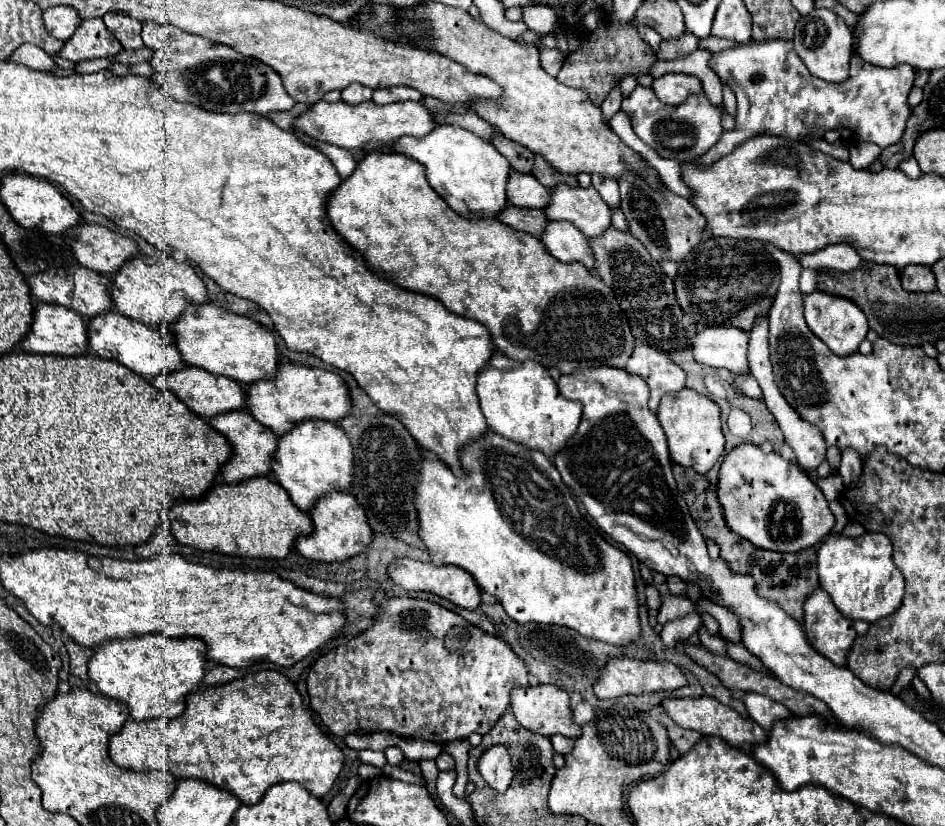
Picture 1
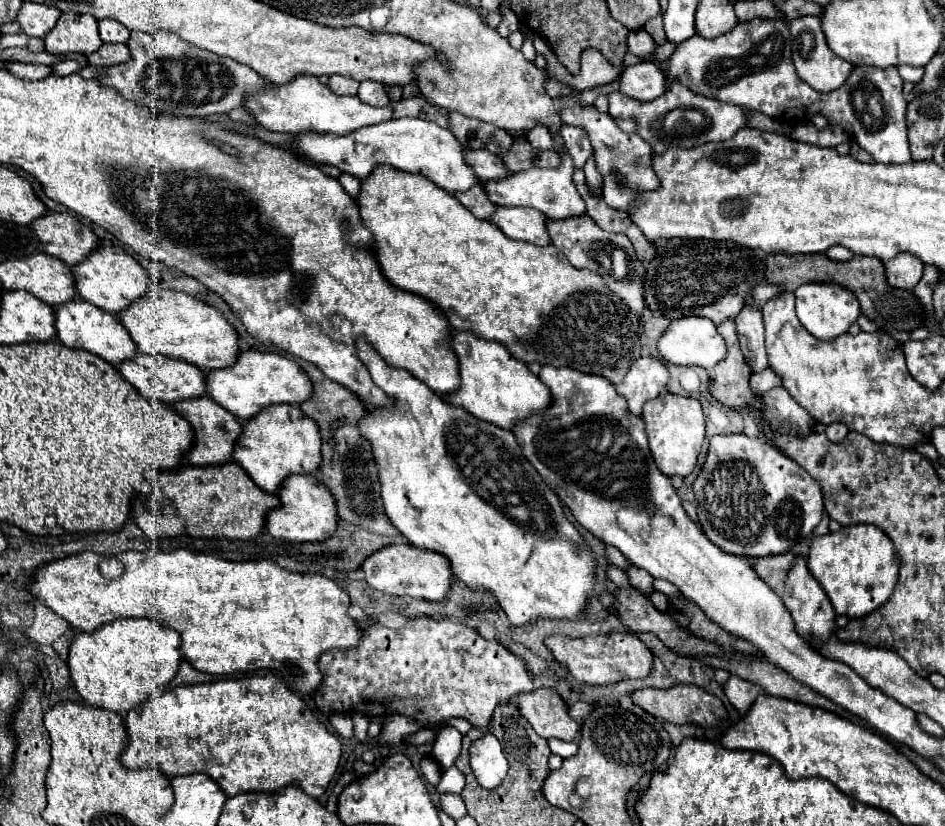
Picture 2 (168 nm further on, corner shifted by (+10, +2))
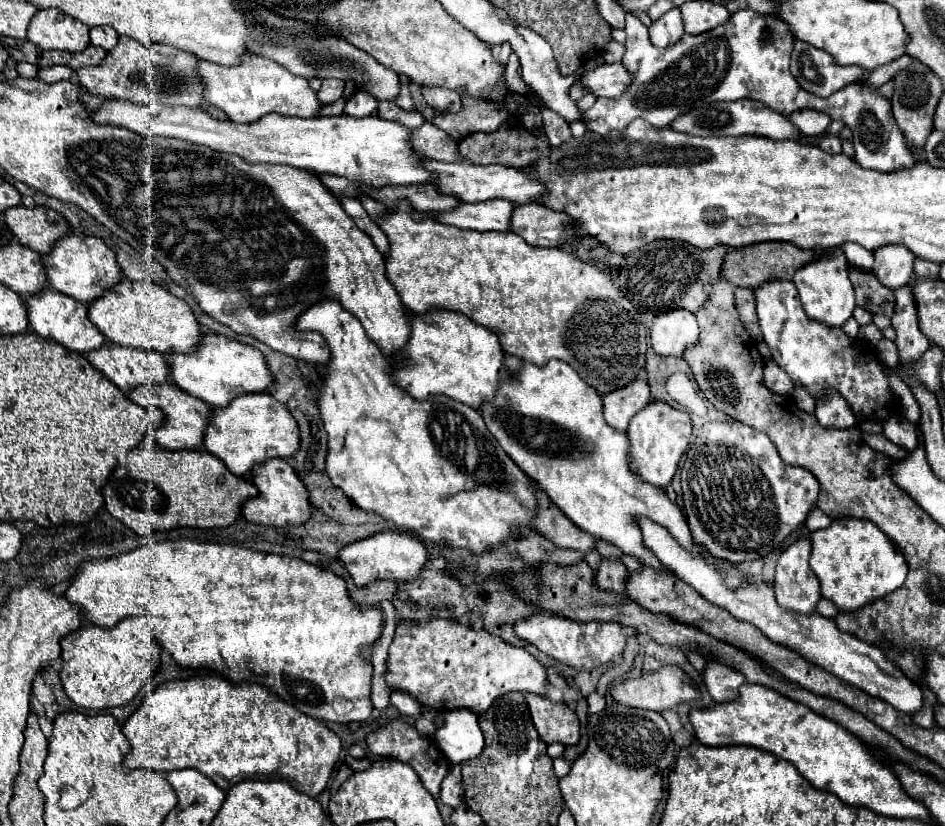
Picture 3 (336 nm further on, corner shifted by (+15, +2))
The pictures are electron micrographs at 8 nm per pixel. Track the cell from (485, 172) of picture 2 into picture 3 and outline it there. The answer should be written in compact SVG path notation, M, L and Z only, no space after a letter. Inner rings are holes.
M425 123L423 127L413 131L413 139L419 143L421 155L429 155L429 159L437 161L447 161L447 163L463 163L467 161L459 153L459 141L435 127L433 123Z

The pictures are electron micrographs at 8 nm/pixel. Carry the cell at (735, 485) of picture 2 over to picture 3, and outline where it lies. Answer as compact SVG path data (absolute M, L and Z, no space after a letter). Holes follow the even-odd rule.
M733 419L727 423L705 423L699 429L683 457L681 487L687 521L695 541L705 545L711 555L729 563L759 559L777 549L791 533L805 525L805 519L819 495L819 481L809 471L785 463L769 437Z

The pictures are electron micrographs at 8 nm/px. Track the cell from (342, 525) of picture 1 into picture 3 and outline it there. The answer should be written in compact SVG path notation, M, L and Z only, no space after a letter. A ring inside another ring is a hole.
M269 459L253 471L251 481L259 487L259 495L249 499L243 507L243 517L251 523L265 525L265 527L285 527L285 525L305 525L311 519L311 501L305 483L299 479L297 471L285 459Z

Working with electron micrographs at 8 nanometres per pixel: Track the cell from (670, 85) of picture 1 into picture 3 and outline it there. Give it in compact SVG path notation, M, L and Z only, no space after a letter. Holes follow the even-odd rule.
M605 63L593 71L589 71L581 83L591 89L593 95L597 97L611 97L617 99L617 95L623 95L631 83L633 83L633 73L625 69L623 63Z

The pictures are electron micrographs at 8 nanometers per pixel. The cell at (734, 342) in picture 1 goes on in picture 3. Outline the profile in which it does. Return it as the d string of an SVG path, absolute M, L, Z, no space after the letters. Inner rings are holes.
M685 309L661 313L651 325L651 345L661 357L683 357L685 349L697 345L697 341L697 319Z

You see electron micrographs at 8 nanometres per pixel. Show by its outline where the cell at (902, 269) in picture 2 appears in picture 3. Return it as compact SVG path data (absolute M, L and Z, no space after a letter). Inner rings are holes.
M881 247L873 255L875 263L871 271L885 287L899 289L913 279L915 255L907 247Z

